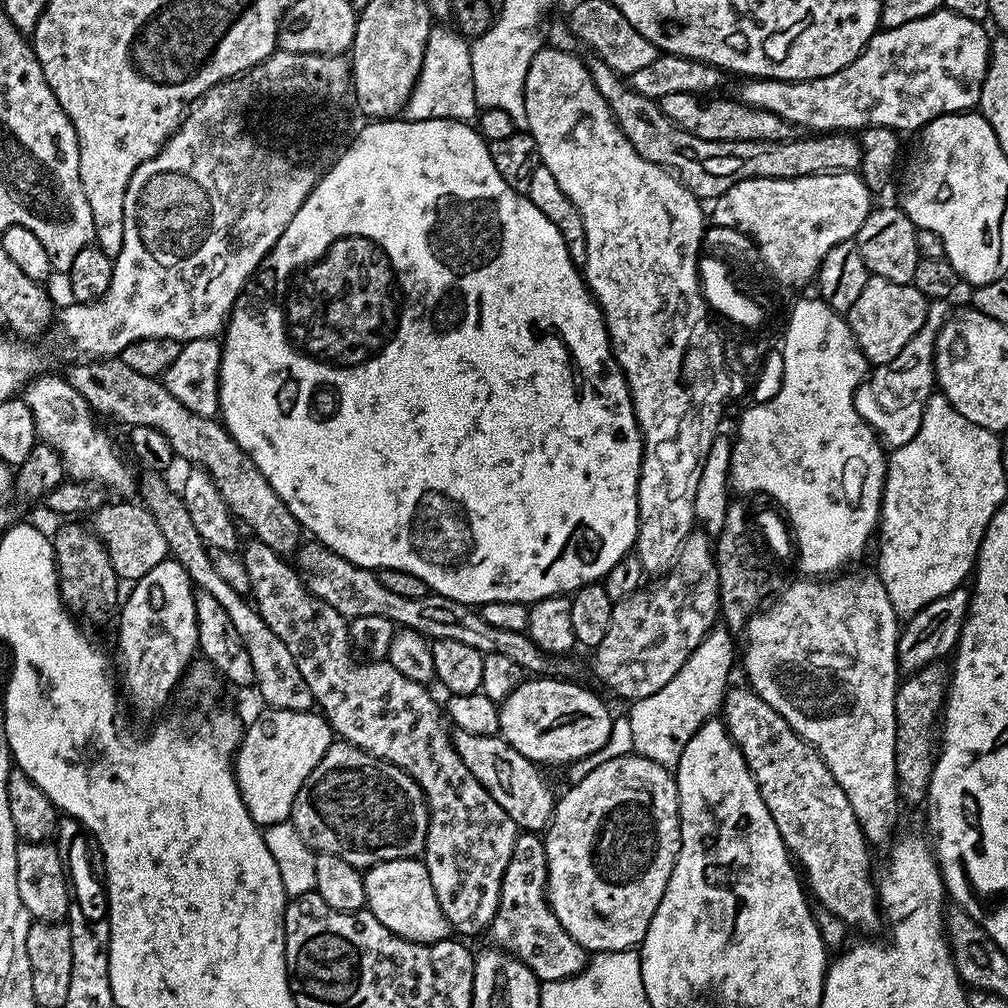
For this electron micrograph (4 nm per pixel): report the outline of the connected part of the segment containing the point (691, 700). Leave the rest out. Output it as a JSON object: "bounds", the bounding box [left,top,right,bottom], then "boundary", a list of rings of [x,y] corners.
{"bounds":[628,627,738,770],"boundary":[[[727,627],[711,628],[692,654],[686,658],[682,670],[650,698],[642,698],[631,705],[628,712],[628,736],[632,739],[631,751],[646,757],[658,766],[674,770],[686,750],[686,742],[708,720],[721,711],[724,697],[730,687],[728,675],[732,672],[732,663],[737,663],[738,648],[732,645],[733,633]]]}

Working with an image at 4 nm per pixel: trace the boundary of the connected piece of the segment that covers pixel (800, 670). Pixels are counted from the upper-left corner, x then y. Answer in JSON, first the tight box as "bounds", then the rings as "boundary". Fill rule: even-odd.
{"bounds":[742,571,902,846],"boundary":[[[875,571],[860,572],[857,576],[844,575],[840,574],[835,578],[825,579],[828,580],[825,584],[819,584],[816,581],[819,579],[816,578],[796,580],[781,594],[780,600],[774,601],[772,605],[769,603],[763,610],[756,611],[748,620],[748,627],[742,632],[742,636],[748,639],[744,648],[742,644],[742,664],[744,660],[744,672],[748,675],[749,681],[747,680],[747,683],[752,691],[757,692],[824,759],[830,774],[834,774],[834,782],[838,782],[838,786],[842,786],[842,794],[846,794],[846,798],[860,823],[862,834],[868,839],[869,845],[885,844],[888,846],[893,843],[894,837],[892,835],[896,832],[896,822],[900,818],[900,808],[902,809],[896,790],[896,719],[894,718],[894,698],[898,687],[898,665],[896,662],[898,617],[894,606],[890,606],[886,586],[882,586],[879,575]]]}

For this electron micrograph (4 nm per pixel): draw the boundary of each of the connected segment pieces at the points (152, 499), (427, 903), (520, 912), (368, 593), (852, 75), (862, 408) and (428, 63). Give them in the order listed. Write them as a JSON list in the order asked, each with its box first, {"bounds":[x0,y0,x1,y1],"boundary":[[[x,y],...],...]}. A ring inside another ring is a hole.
[{"bounds":[138,471,314,712],"boundary":[[[145,471],[143,475],[138,480],[138,496],[144,507],[150,510],[150,514],[154,514],[154,522],[158,522],[162,535],[166,538],[169,557],[177,560],[186,570],[186,574],[190,574],[193,585],[199,591],[214,594],[214,598],[225,607],[234,630],[242,638],[246,652],[250,655],[255,674],[253,683],[255,688],[258,688],[264,700],[263,703],[270,708],[289,708],[292,712],[309,711],[314,704],[310,686],[306,686],[290,650],[286,650],[286,642],[282,642],[282,638],[278,638],[278,634],[270,630],[270,626],[267,626],[255,607],[243,595],[236,592],[226,582],[226,578],[222,578],[213,569],[208,554],[209,547],[205,544],[202,534],[198,534],[194,526],[194,521],[190,518],[190,510],[186,510],[183,495],[177,489],[175,492],[168,485],[161,473]]]},{"bounds":[364,859,450,944],"boundary":[[[423,859],[375,864],[364,872],[364,885],[368,895],[367,911],[372,912],[386,930],[419,944],[449,939],[450,925],[446,914],[442,914],[442,906],[438,906],[438,894],[434,894],[434,886],[430,886],[430,874]]]},{"bounds":[486,831,589,982],"boundary":[[[521,831],[517,835],[514,848],[510,854],[510,862],[502,874],[498,908],[486,932],[487,935],[492,935],[491,943],[495,947],[502,948],[523,961],[529,959],[528,952],[524,948],[530,947],[532,940],[544,940],[544,964],[538,964],[538,962],[532,964],[532,972],[536,975],[537,980],[541,982],[545,980],[565,980],[571,976],[577,976],[584,969],[585,964],[588,963],[589,953],[578,942],[574,942],[574,938],[570,938],[570,934],[566,934],[562,922],[558,922],[554,910],[548,905],[548,867],[544,857],[544,841],[537,833]]]},{"bounds":[299,543,568,678],"boundary":[[[305,543],[299,549],[299,571],[306,577],[308,589],[318,598],[322,598],[322,602],[334,606],[334,610],[338,610],[338,614],[342,614],[349,621],[354,618],[381,616],[394,626],[414,629],[418,634],[427,636],[429,641],[451,638],[454,642],[474,646],[474,650],[478,650],[485,657],[511,658],[528,674],[543,674],[545,677],[552,678],[557,673],[567,673],[564,672],[568,668],[567,659],[556,659],[549,653],[543,652],[527,632],[501,630],[498,626],[490,626],[490,622],[486,622],[473,605],[463,604],[454,598],[435,594],[422,598],[401,598],[399,594],[393,594],[391,590],[386,590],[386,586],[382,586],[379,575],[373,569],[350,563],[337,552],[330,551],[325,544],[311,543]]]},{"bounds":[738,10,990,134],"boundary":[[[941,10],[926,18],[906,22],[906,26],[877,30],[868,39],[868,45],[862,49],[860,56],[854,58],[850,66],[834,74],[813,80],[748,78],[741,83],[744,85],[738,92],[738,98],[744,104],[770,110],[770,114],[778,114],[778,118],[797,129],[811,130],[816,134],[860,130],[865,126],[915,133],[934,118],[951,112],[967,112],[979,105],[990,55],[990,35],[984,27],[981,21]]]},{"bounds":[855,300,950,449],"boundary":[[[934,300],[929,303],[928,317],[922,330],[918,330],[918,334],[914,334],[914,338],[910,338],[910,342],[902,346],[902,354],[899,358],[893,360],[891,364],[877,364],[871,369],[866,380],[868,397],[865,400],[855,401],[855,411],[859,412],[864,421],[883,439],[884,436],[888,439],[889,449],[906,446],[906,442],[910,442],[910,438],[918,434],[918,426],[922,422],[926,402],[933,396],[934,389],[937,387],[936,339],[949,315],[948,306],[950,306],[948,300]]]},{"bounds":[405,25,478,121],"boundary":[[[435,25],[423,56],[419,80],[411,92],[405,108],[405,117],[414,121],[463,120],[471,121],[478,112],[474,98],[474,80],[470,67],[470,48],[467,39],[451,27]]]}]

